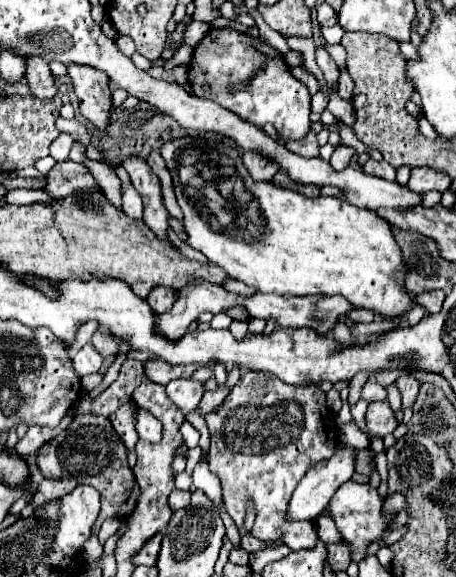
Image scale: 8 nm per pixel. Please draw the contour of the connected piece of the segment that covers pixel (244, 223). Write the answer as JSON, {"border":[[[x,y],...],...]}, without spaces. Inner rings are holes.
{"border":[[[202,134],[202,136],[184,136],[184,138],[178,138],[178,140],[172,140],[172,142],[166,142],[162,148],[160,148],[160,154],[162,158],[166,160],[166,166],[172,174],[172,180],[174,180],[174,190],[176,190],[176,198],[178,198],[178,204],[184,212],[184,230],[188,232],[188,244],[196,250],[200,250],[210,264],[216,264],[220,266],[230,278],[236,278],[248,286],[252,286],[254,290],[258,292],[296,292],[296,294],[286,294],[286,296],[304,296],[306,292],[310,294],[320,294],[320,296],[344,296],[354,308],[366,308],[366,310],[372,310],[388,320],[392,318],[400,318],[404,316],[408,310],[412,310],[416,306],[414,302],[414,294],[410,294],[406,288],[404,288],[404,282],[402,282],[402,248],[398,246],[396,238],[394,238],[394,230],[390,226],[388,220],[384,220],[382,216],[378,216],[374,210],[368,210],[368,208],[358,208],[358,206],[352,206],[348,204],[346,200],[340,200],[340,198],[306,198],[302,194],[294,194],[292,190],[282,190],[282,188],[274,188],[270,182],[254,182],[248,174],[248,170],[242,166],[242,158],[240,158],[240,152],[238,152],[238,146],[234,146],[234,142],[230,142],[230,138],[224,138],[220,134]]]}

